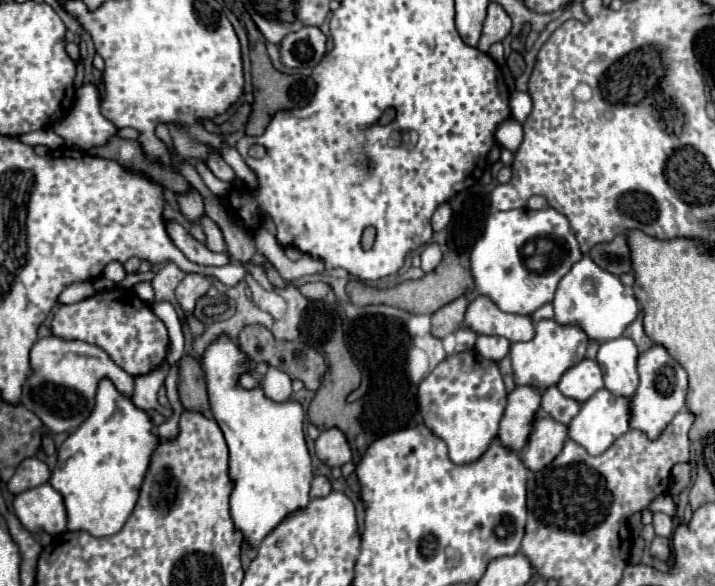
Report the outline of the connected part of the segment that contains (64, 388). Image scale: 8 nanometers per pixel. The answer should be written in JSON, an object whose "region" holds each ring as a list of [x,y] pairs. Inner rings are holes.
{"region":[[[51,335],[39,339],[31,349],[31,375],[23,385],[21,403],[29,411],[33,411],[49,431],[71,431],[77,429],[93,411],[95,391],[101,377],[109,377],[127,397],[133,395],[133,377],[127,375],[119,365],[115,365],[101,347]]]}

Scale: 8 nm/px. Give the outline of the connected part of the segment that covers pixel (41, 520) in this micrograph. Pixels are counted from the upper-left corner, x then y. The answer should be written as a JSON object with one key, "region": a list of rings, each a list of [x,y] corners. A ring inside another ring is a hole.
{"region":[[[49,483],[19,493],[13,501],[13,509],[23,527],[31,533],[45,531],[51,535],[61,535],[67,531],[63,497]]]}

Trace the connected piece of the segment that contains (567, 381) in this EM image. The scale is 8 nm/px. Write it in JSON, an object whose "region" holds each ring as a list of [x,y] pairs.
{"region":[[[583,359],[581,363],[577,363],[575,367],[567,369],[559,381],[559,391],[569,397],[575,399],[579,403],[587,401],[595,391],[599,391],[603,387],[603,373],[601,367],[597,365],[597,361],[589,361]]]}

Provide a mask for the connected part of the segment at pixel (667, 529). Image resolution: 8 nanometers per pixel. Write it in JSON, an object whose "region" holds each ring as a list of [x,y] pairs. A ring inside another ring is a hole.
{"region":[[[663,513],[653,515],[653,527],[655,527],[655,535],[659,535],[659,537],[673,535],[673,521],[671,521],[671,517],[665,517]]]}

